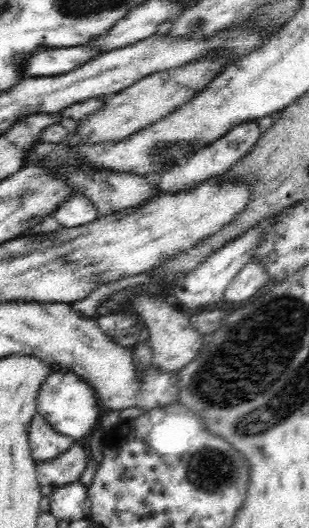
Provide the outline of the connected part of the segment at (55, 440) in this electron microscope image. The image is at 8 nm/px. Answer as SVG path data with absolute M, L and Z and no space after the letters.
M39 413L33 416L29 428L29 446L36 461L48 461L63 454L74 440L58 433Z

